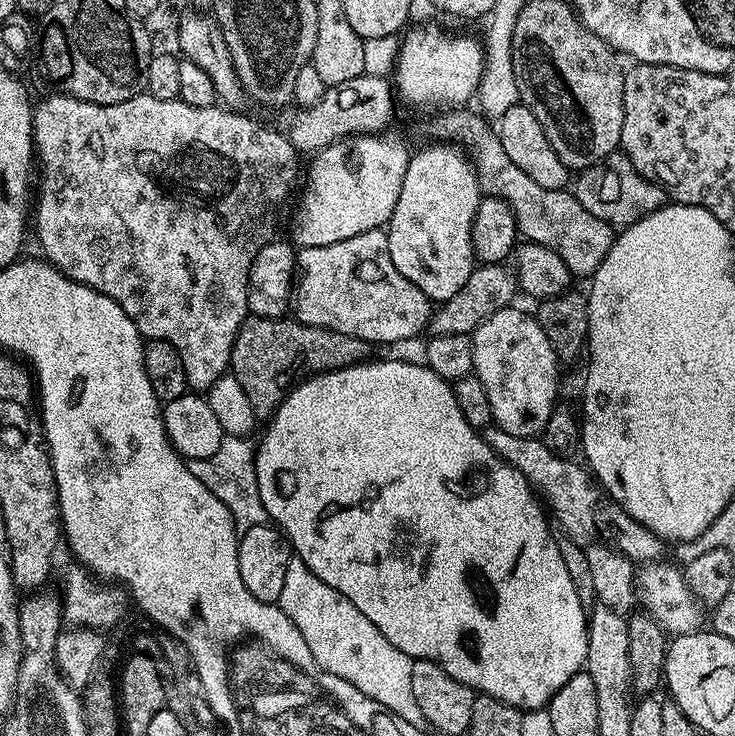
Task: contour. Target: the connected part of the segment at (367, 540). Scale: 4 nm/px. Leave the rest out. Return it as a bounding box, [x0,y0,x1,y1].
[256,358,589,710]

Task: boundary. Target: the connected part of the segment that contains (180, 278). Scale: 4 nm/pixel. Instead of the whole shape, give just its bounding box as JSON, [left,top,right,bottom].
[32,94,300,394]

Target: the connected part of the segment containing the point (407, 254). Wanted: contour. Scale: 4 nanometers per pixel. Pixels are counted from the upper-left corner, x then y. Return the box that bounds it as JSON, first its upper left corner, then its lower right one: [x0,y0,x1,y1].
[386,142,481,302]

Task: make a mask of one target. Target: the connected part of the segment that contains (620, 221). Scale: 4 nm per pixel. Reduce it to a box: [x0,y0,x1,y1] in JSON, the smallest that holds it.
[574,151,666,230]

